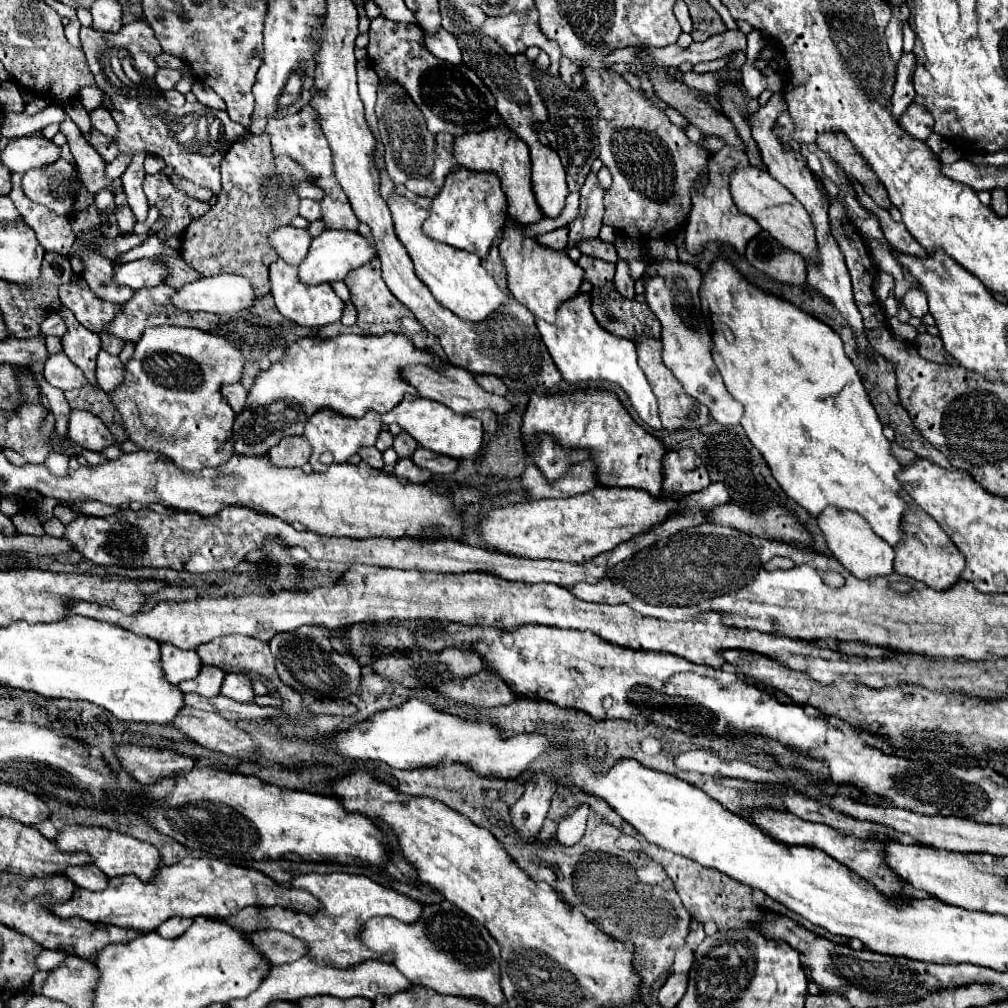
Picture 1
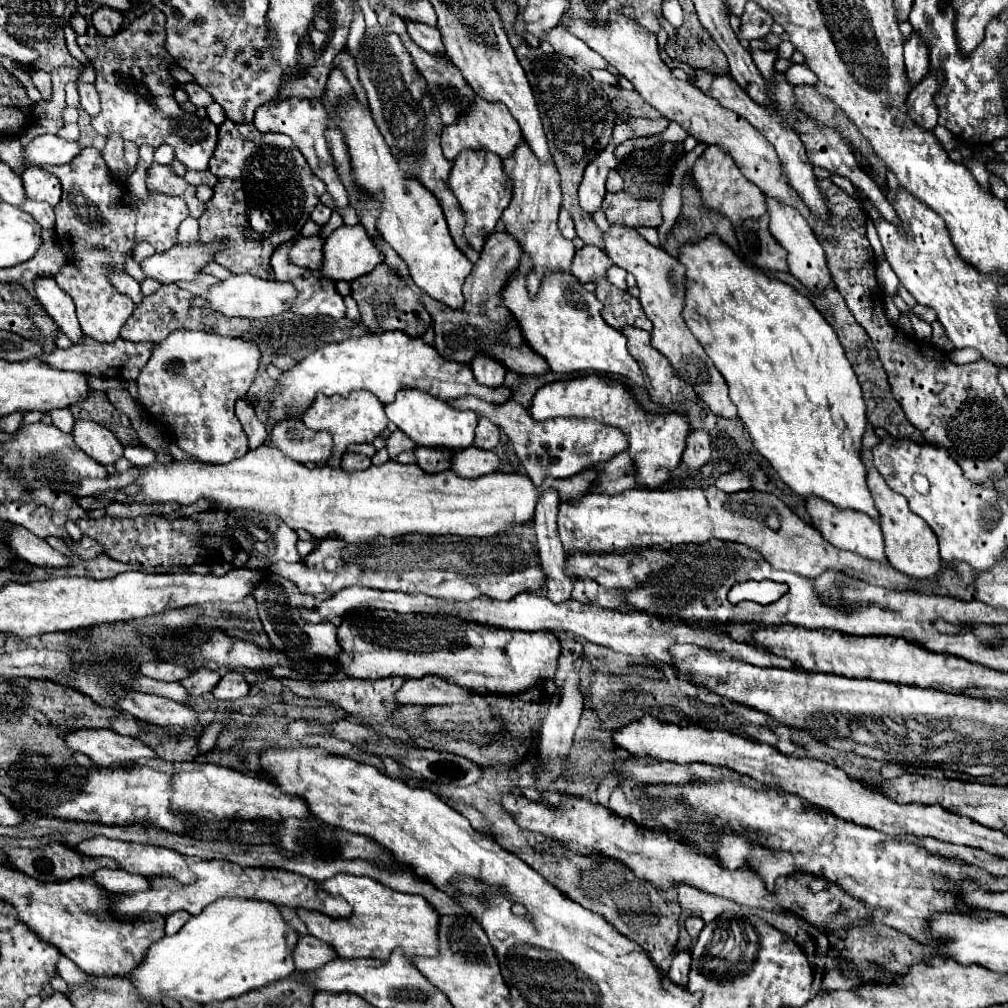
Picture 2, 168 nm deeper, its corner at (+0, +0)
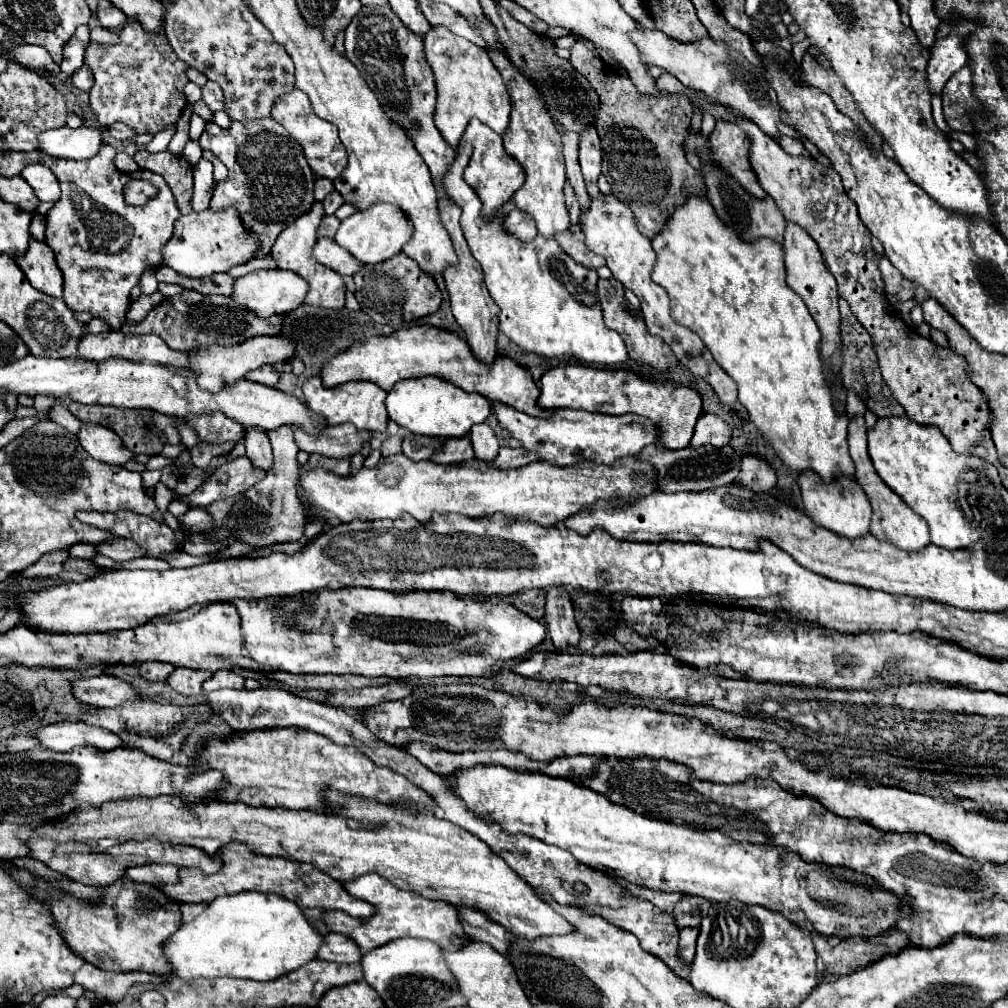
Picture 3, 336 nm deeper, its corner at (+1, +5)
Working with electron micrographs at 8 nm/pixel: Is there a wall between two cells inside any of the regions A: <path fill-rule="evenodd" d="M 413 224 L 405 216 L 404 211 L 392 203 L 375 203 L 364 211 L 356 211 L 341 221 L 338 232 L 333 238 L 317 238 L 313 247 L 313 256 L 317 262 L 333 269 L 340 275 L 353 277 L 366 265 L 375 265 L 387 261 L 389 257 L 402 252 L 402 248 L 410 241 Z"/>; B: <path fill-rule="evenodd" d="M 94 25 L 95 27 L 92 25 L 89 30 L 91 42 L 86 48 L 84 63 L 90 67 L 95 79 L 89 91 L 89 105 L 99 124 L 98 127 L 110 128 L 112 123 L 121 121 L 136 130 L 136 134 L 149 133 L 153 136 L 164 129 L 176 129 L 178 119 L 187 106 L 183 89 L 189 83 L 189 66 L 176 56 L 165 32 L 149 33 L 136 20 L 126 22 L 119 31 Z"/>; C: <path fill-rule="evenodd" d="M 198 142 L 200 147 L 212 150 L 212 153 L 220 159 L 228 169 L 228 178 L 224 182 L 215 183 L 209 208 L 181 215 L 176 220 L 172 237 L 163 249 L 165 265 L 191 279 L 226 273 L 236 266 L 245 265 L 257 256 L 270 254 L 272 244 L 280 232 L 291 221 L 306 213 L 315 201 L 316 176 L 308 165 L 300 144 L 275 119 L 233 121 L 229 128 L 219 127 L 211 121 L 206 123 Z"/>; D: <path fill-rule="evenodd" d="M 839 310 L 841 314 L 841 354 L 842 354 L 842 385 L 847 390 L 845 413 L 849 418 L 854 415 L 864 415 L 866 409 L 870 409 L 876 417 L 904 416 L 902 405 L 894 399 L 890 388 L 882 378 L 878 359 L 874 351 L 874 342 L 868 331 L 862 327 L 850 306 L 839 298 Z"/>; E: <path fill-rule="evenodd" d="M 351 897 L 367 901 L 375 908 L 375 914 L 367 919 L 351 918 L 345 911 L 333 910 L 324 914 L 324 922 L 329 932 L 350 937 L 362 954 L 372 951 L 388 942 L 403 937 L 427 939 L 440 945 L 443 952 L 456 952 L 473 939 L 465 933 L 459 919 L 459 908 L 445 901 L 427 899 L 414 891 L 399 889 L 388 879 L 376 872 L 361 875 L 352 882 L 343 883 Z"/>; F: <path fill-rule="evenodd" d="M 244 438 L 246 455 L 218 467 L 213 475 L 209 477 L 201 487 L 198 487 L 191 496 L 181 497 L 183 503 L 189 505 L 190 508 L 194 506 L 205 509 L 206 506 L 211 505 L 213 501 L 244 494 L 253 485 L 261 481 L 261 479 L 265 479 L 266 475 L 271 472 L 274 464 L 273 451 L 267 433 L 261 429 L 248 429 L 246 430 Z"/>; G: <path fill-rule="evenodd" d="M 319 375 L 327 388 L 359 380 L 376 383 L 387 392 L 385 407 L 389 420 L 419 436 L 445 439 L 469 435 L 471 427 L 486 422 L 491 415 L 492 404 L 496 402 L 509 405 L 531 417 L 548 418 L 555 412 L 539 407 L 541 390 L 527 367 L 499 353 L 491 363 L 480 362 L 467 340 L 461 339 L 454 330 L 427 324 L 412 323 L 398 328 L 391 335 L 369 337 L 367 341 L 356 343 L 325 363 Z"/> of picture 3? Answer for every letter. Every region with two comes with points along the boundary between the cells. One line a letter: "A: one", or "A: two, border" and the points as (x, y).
A: two, border (333, 237), (338, 244), (364, 265)
B: two, border (118, 31), (120, 40), (118, 43), (104, 45), (91, 42)
C: two, border (208, 208), (217, 211), (231, 205), (241, 221), (258, 236), (260, 247), (257, 255)
D: two, border (847, 389), (851, 388), (867, 408)
E: one
F: two, border (246, 455), (256, 467), (261, 468), (267, 473)
G: two, border (386, 391), (403, 378), (432, 375), (449, 380), (469, 392), (479, 392), (491, 404)

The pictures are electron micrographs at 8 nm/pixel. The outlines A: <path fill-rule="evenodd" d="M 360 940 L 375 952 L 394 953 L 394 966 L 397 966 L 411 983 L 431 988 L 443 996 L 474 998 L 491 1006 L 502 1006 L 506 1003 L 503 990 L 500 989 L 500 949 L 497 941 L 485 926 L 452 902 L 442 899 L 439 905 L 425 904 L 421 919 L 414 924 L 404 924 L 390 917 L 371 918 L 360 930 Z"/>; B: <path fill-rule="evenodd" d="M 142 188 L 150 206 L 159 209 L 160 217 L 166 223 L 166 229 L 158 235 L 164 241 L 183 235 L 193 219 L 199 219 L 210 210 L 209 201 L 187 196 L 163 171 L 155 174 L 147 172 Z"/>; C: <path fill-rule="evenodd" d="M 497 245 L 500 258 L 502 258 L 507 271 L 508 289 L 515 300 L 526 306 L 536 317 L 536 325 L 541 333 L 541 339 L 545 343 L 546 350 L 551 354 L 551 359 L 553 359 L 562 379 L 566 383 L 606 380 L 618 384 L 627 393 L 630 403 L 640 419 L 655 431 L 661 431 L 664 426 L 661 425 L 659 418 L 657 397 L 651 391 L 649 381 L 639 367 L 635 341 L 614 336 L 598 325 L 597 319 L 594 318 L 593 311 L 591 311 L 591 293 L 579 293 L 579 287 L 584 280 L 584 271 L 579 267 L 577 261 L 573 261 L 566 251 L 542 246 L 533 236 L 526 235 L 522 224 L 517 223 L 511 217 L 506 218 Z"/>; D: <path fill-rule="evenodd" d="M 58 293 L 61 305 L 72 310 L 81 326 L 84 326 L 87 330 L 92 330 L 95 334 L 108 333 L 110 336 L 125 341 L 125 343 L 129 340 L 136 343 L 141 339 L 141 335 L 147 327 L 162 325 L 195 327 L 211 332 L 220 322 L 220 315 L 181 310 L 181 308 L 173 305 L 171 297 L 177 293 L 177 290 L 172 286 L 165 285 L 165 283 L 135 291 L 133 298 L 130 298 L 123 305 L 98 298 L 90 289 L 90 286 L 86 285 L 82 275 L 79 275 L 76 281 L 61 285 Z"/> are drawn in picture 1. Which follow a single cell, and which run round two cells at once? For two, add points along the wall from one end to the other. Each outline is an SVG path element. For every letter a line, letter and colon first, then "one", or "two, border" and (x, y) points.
A: one
B: one
C: two, border (578, 293), (567, 298), (556, 309), (556, 317), (552, 323), (539, 318), (536, 319)
D: two, border (122, 305), (121, 309), (106, 327), (106, 332)

